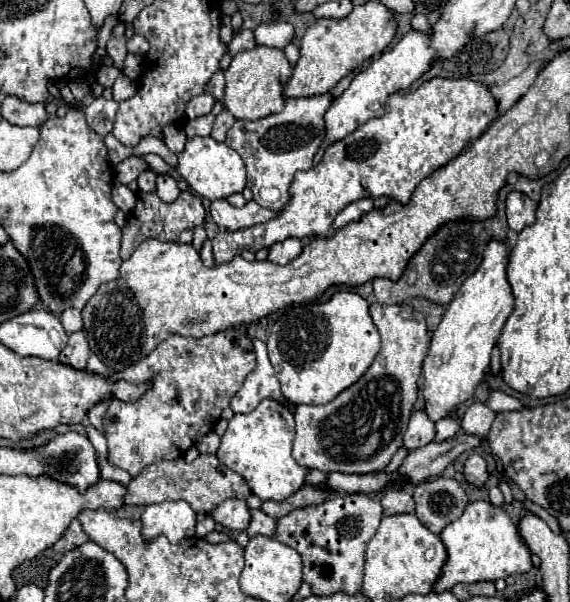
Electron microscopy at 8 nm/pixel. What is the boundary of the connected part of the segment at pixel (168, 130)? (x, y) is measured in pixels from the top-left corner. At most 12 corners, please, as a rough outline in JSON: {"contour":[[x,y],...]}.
{"contour":[[163,128],[163,142],[172,152],[184,150],[187,136],[183,128]]}

